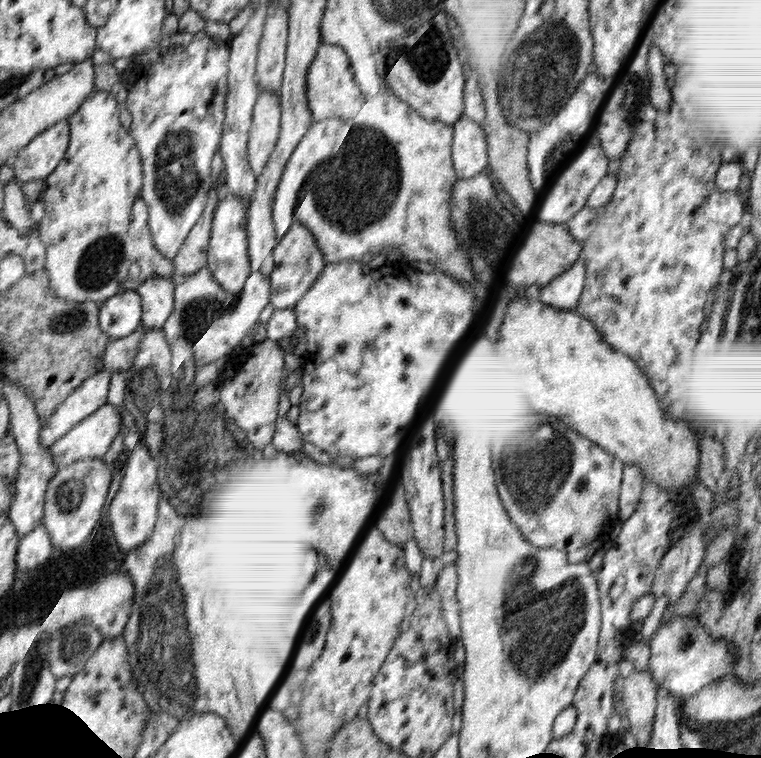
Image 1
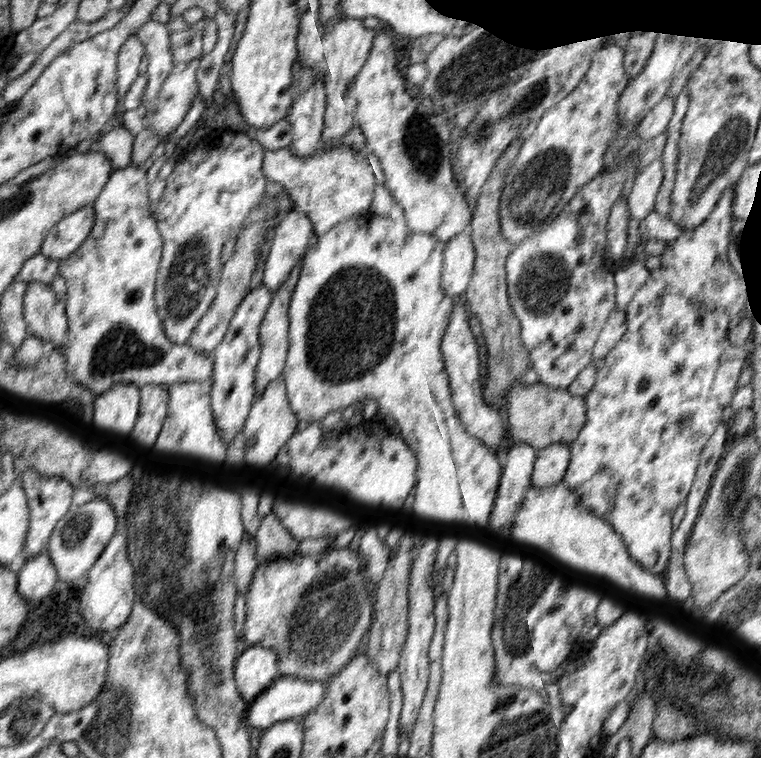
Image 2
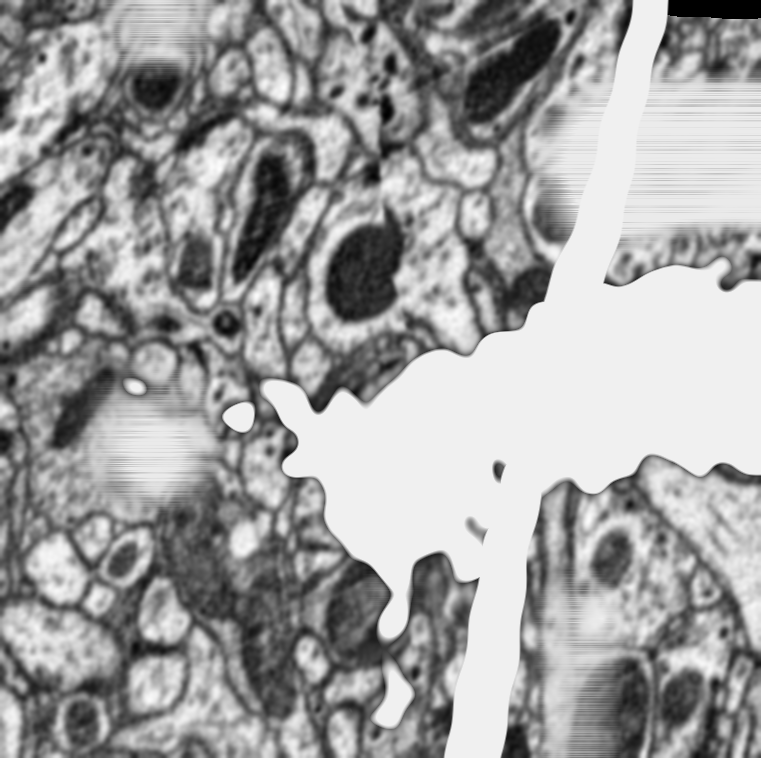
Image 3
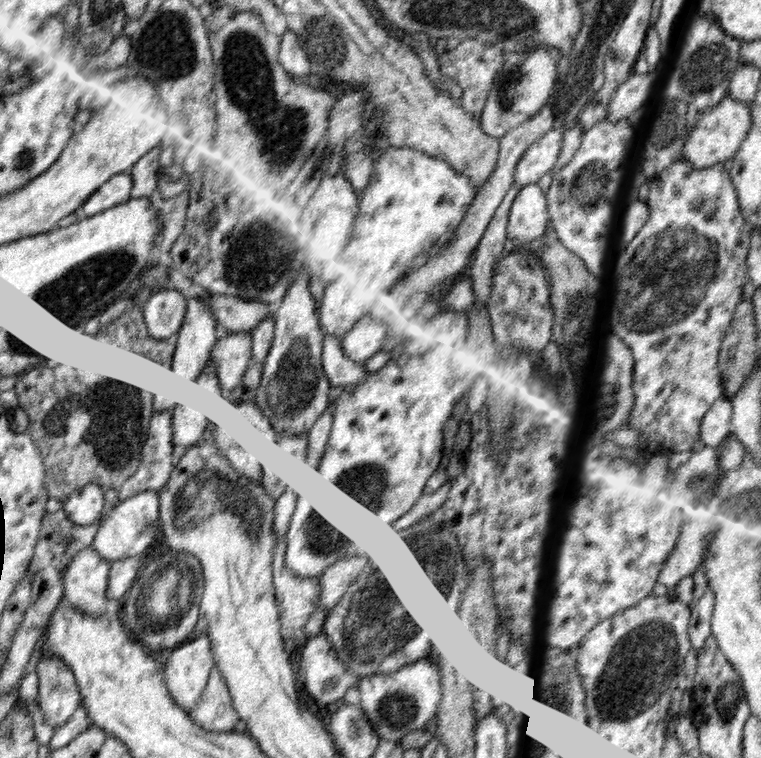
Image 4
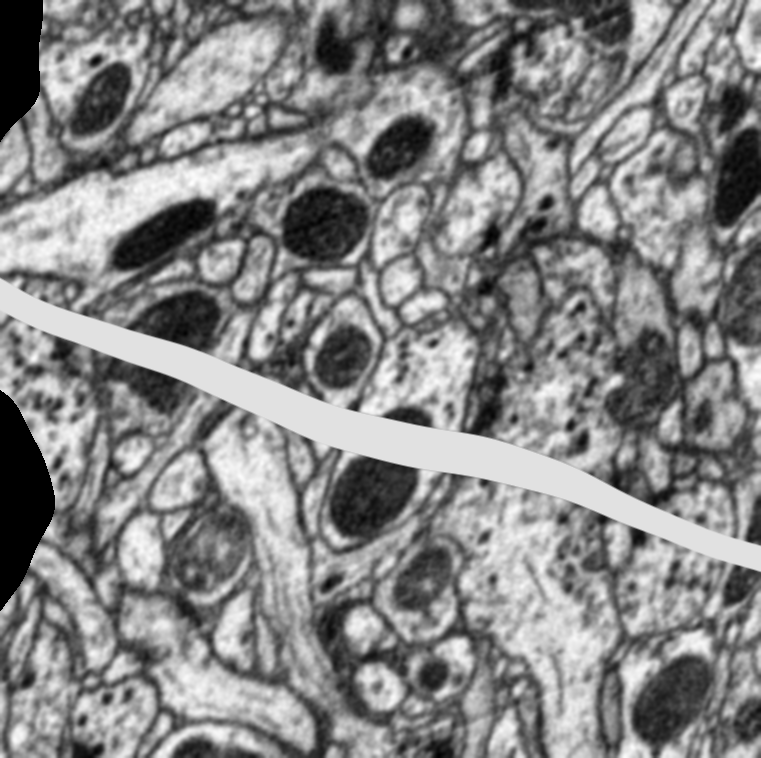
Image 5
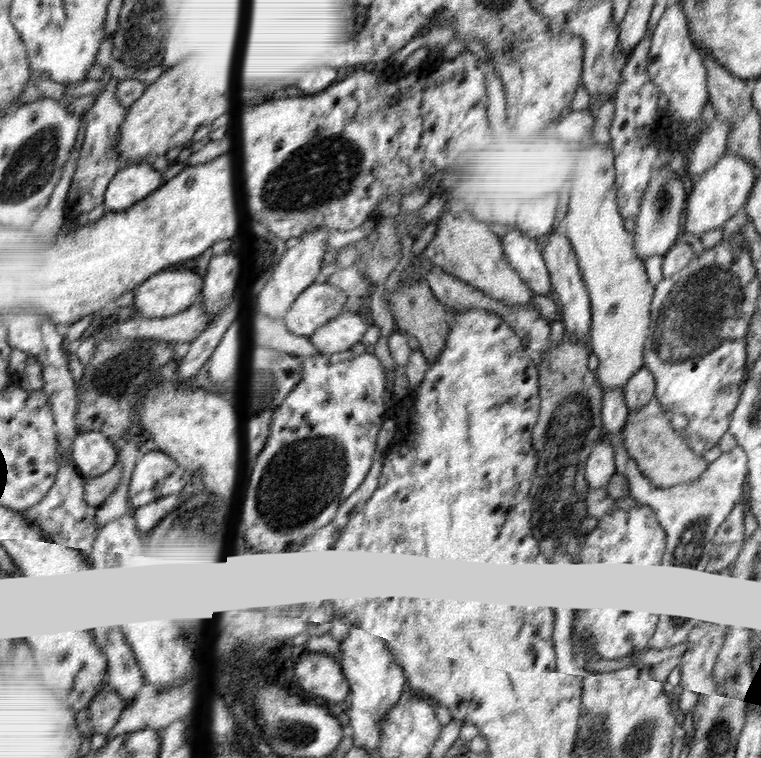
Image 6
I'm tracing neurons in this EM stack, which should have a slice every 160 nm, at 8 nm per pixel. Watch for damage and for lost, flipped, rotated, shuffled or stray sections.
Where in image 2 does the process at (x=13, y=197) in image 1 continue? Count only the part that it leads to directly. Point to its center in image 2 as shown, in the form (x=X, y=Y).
(x=43, y=313)

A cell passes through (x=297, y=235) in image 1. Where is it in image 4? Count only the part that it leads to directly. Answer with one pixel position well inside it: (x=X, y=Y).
(x=366, y=340)

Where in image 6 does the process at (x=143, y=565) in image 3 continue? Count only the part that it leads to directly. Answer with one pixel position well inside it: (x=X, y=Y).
(x=156, y=476)

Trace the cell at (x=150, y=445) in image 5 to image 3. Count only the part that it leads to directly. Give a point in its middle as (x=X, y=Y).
(x=93, y=538)

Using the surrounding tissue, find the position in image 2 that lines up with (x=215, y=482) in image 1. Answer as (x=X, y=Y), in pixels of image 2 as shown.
(x=196, y=557)

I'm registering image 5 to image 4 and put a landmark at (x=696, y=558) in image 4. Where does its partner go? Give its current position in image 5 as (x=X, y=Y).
(x=747, y=589)

